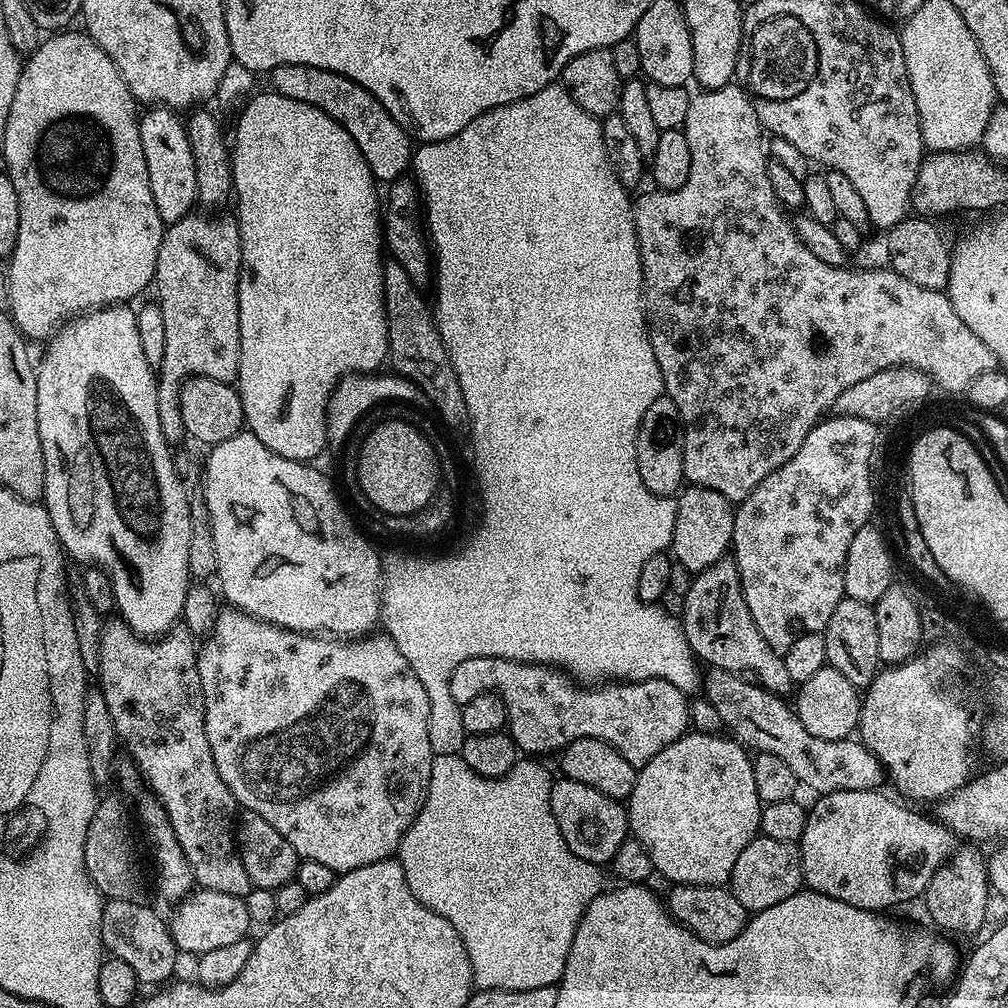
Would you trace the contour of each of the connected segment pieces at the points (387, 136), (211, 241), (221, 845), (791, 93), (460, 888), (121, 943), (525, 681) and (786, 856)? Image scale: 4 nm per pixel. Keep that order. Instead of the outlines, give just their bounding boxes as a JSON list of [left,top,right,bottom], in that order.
[[270,64,414,182],[154,214,240,406],[95,618,253,897],[746,16,818,100],[398,755,602,992],[100,900,178,986],[450,656,690,766],[730,834,804,914]]

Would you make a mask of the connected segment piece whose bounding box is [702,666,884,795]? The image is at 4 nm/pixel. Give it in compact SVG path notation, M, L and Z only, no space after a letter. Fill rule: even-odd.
M707 667L702 676L702 692L707 701L718 711L729 733L751 751L775 754L793 771L797 783L810 788L817 795L837 793L838 790L877 789L884 780L884 771L877 758L865 745L854 738L822 739L810 734L801 724L795 711L781 697L766 691L757 683L744 681L743 677L724 668Z

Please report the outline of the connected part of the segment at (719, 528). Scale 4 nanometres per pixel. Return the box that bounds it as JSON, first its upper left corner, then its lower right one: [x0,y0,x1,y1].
[670,486,735,574]

